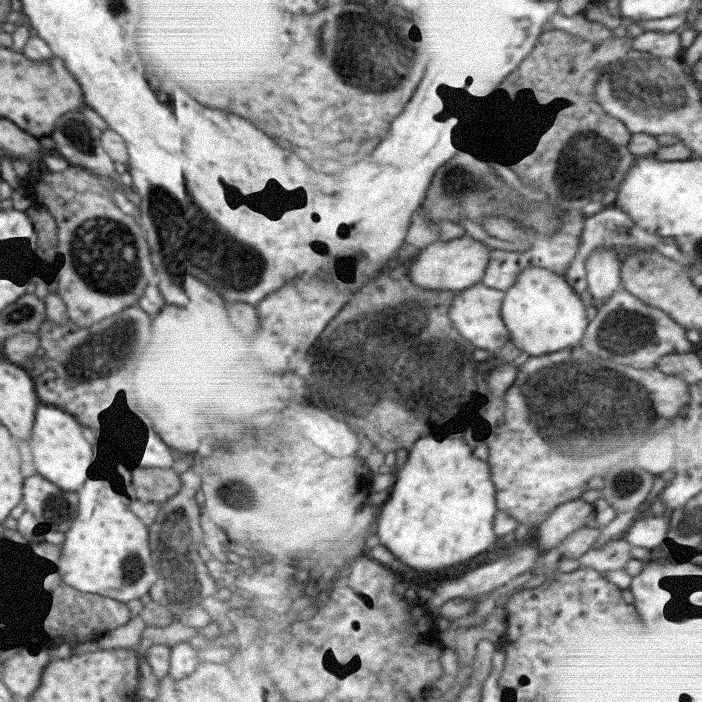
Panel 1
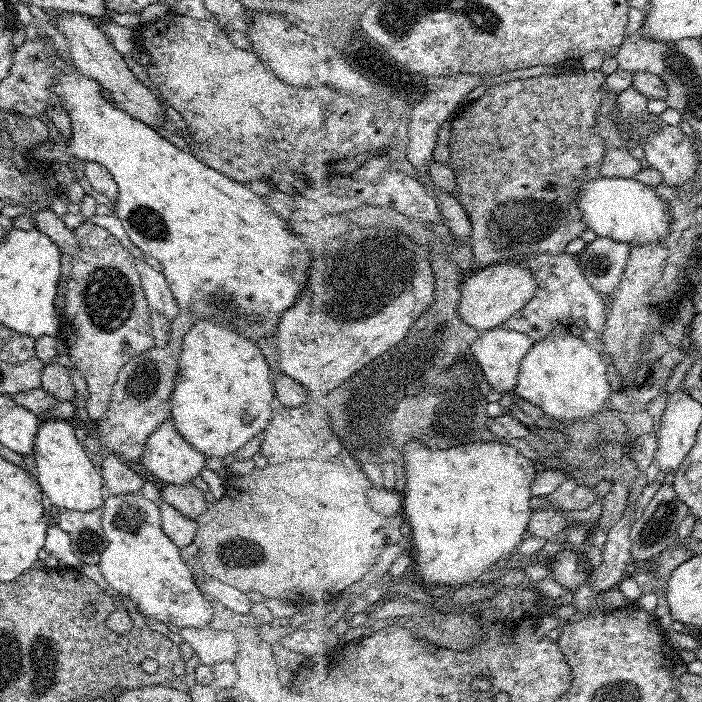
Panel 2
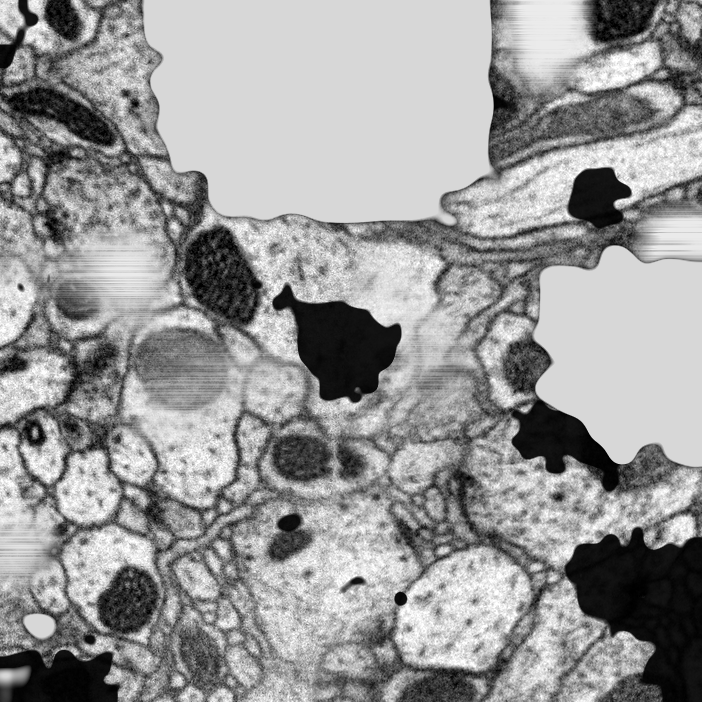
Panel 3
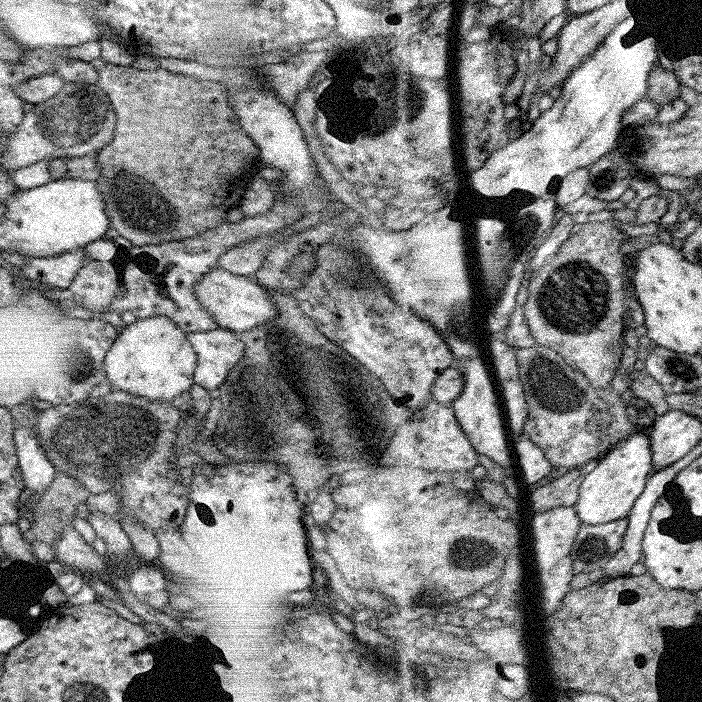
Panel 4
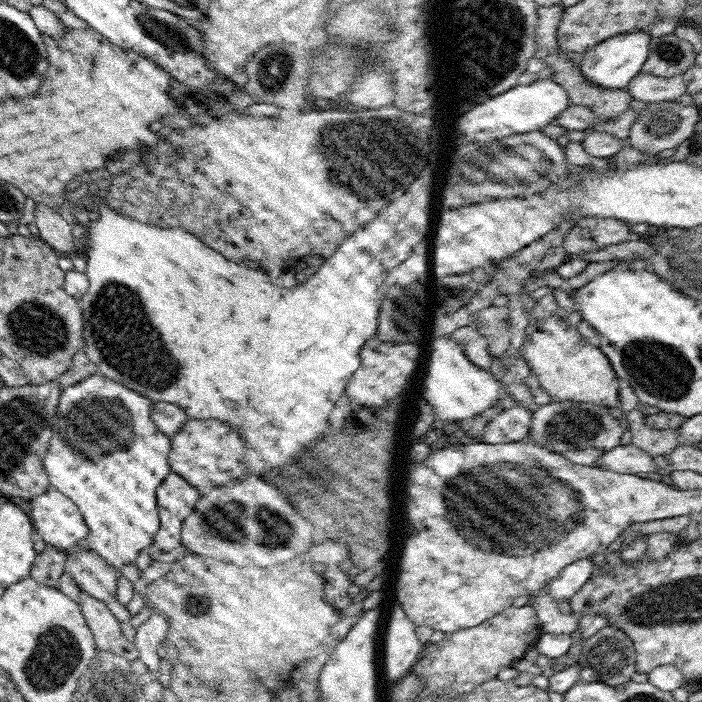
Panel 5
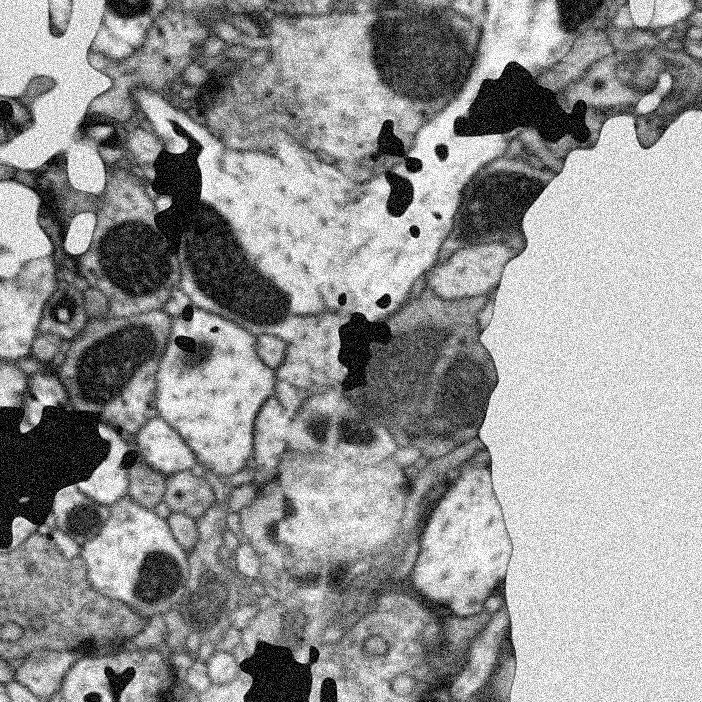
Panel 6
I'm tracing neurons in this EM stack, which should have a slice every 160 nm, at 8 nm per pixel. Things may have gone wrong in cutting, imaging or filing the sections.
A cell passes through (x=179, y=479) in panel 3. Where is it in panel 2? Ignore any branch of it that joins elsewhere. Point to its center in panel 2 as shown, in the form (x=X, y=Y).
(x=224, y=390)

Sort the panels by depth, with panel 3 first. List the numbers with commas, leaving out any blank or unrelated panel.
3, 5, 6, 1, 4, 2

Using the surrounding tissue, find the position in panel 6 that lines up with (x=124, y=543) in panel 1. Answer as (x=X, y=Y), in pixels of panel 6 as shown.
(x=161, y=544)

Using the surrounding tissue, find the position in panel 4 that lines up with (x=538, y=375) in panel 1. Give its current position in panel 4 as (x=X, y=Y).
(x=154, y=411)

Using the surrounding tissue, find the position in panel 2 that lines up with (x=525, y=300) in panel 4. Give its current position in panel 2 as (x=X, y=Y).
(x=152, y=298)

